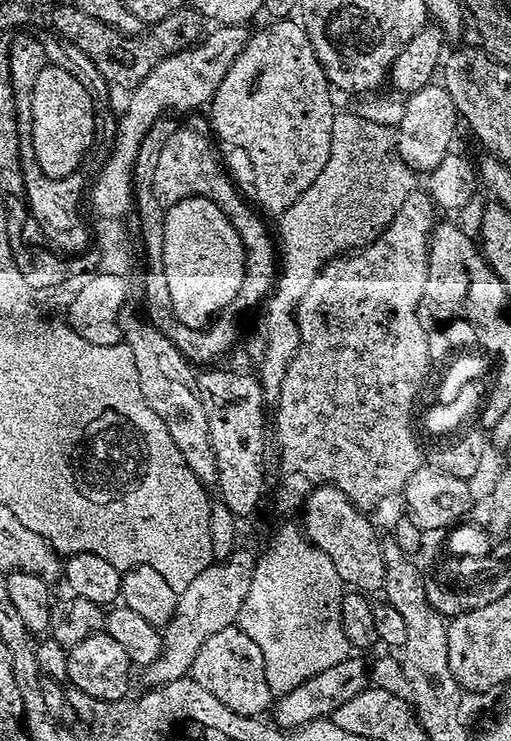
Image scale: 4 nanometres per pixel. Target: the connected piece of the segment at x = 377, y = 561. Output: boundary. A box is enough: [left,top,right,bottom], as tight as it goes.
[303,484,386,594]

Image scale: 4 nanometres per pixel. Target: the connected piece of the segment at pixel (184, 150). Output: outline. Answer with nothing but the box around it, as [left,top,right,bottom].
[152,128,278,266]

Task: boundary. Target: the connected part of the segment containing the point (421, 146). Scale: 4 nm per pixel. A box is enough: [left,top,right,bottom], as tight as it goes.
[396,83,459,172]

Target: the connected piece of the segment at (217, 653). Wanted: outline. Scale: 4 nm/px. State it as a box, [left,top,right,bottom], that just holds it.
[190,626,274,717]

